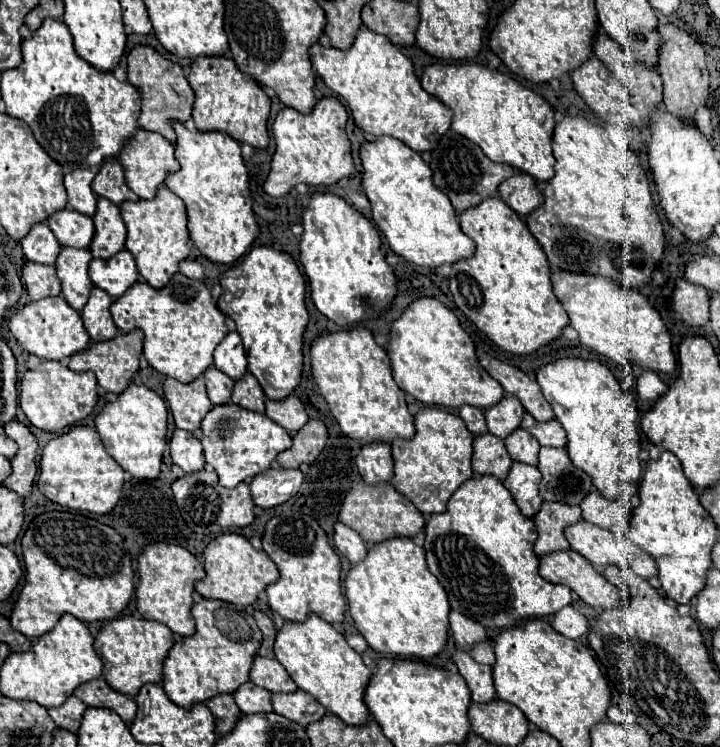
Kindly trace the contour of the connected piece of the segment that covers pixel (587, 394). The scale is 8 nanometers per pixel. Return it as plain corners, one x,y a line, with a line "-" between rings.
560,358
536,370
536,380
542,388
544,398
554,410
556,420
566,430
566,450
572,464
584,470
594,486
604,494
608,500
622,500
628,492
628,498
638,492
638,482
642,474
642,462
638,458
641,450
639,434
639,410
632,392
625,392
614,374
596,360
582,360
582,358

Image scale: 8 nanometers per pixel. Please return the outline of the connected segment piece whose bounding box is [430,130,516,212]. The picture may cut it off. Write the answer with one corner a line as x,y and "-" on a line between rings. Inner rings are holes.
448,130
448,134
444,134
438,140
438,146
434,150
430,150
430,156
432,156
430,170
434,172
434,176
432,176
434,184
450,198
456,212
464,212
466,208
472,208
472,206
480,204
484,198
496,194
500,182
504,182
506,178
516,174
516,170
512,166
498,164
498,162
492,162
490,158
486,158
484,152
474,142
456,134
454,130

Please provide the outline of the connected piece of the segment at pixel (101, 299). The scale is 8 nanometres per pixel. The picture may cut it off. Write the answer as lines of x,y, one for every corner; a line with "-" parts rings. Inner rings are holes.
92,288
90,298
82,310
82,320
92,342
110,340
118,334
118,328
110,316
110,296
100,288

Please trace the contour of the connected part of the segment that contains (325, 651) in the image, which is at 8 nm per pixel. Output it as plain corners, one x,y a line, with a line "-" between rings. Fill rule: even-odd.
308,614
304,622
284,622
276,632
274,656
288,670
296,686
320,700
328,712
354,726
368,720
370,714
362,696
372,670
362,662
362,656
346,644
344,636
332,624
316,618
316,614

